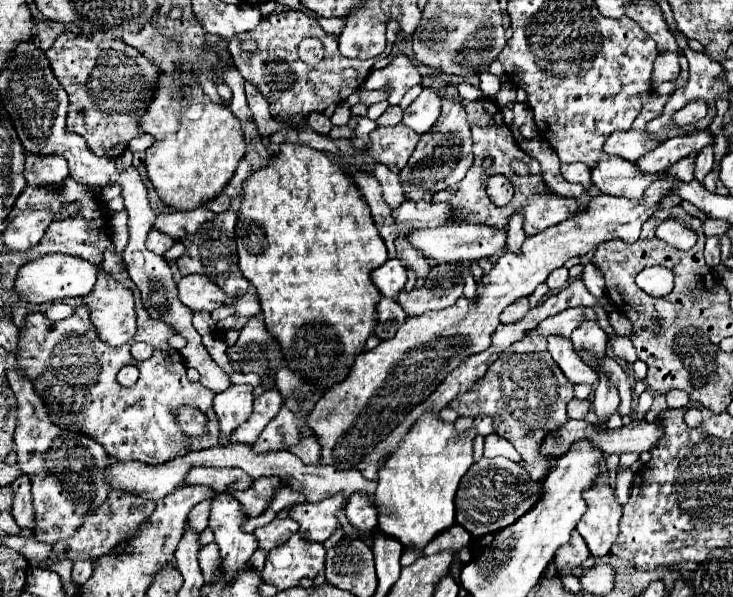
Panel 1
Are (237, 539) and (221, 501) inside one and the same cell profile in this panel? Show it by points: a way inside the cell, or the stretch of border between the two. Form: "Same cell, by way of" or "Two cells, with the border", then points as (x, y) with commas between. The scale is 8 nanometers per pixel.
Same cell, by way of (232, 518)

